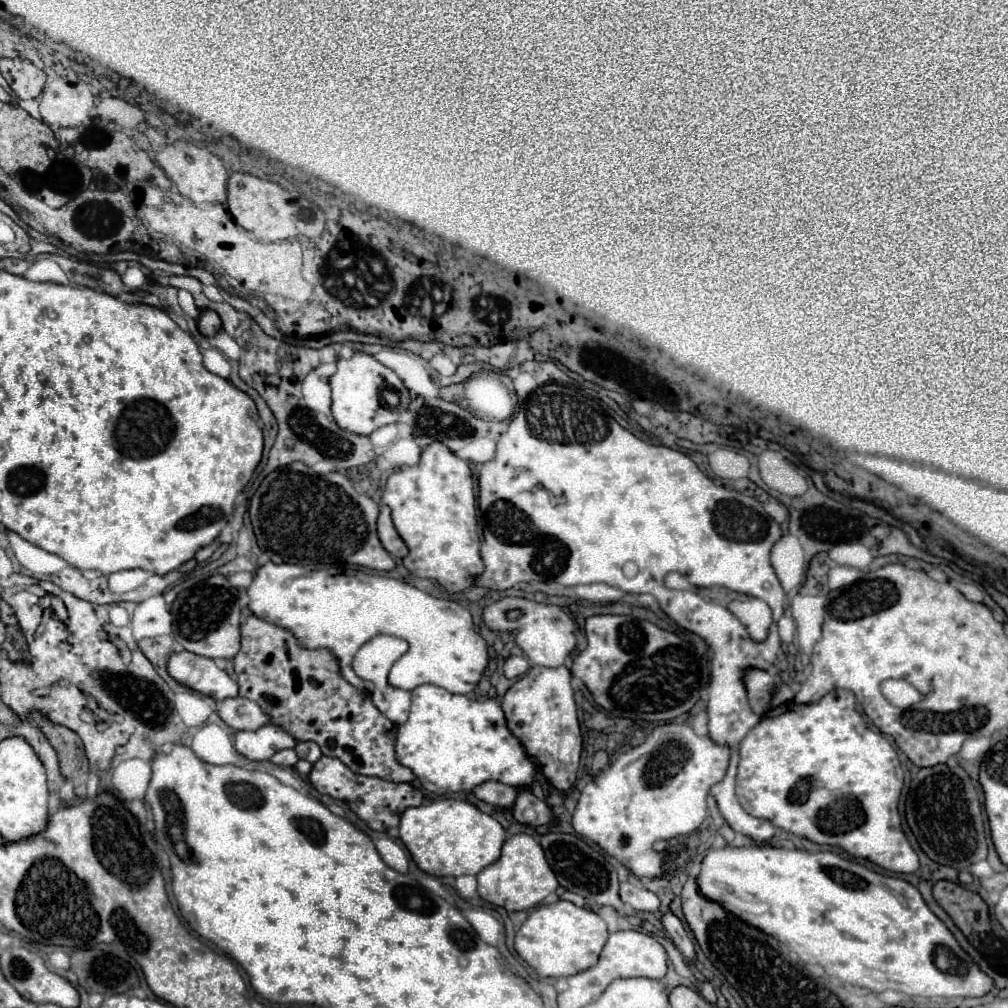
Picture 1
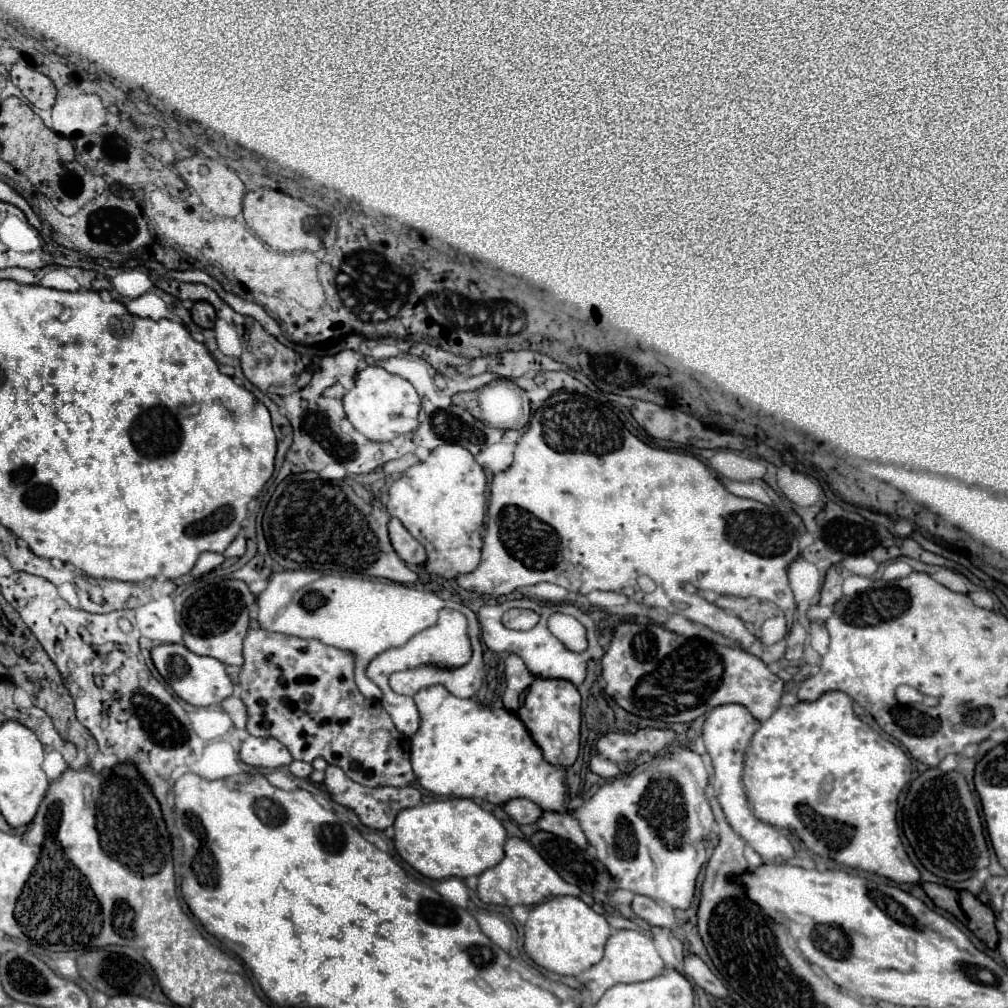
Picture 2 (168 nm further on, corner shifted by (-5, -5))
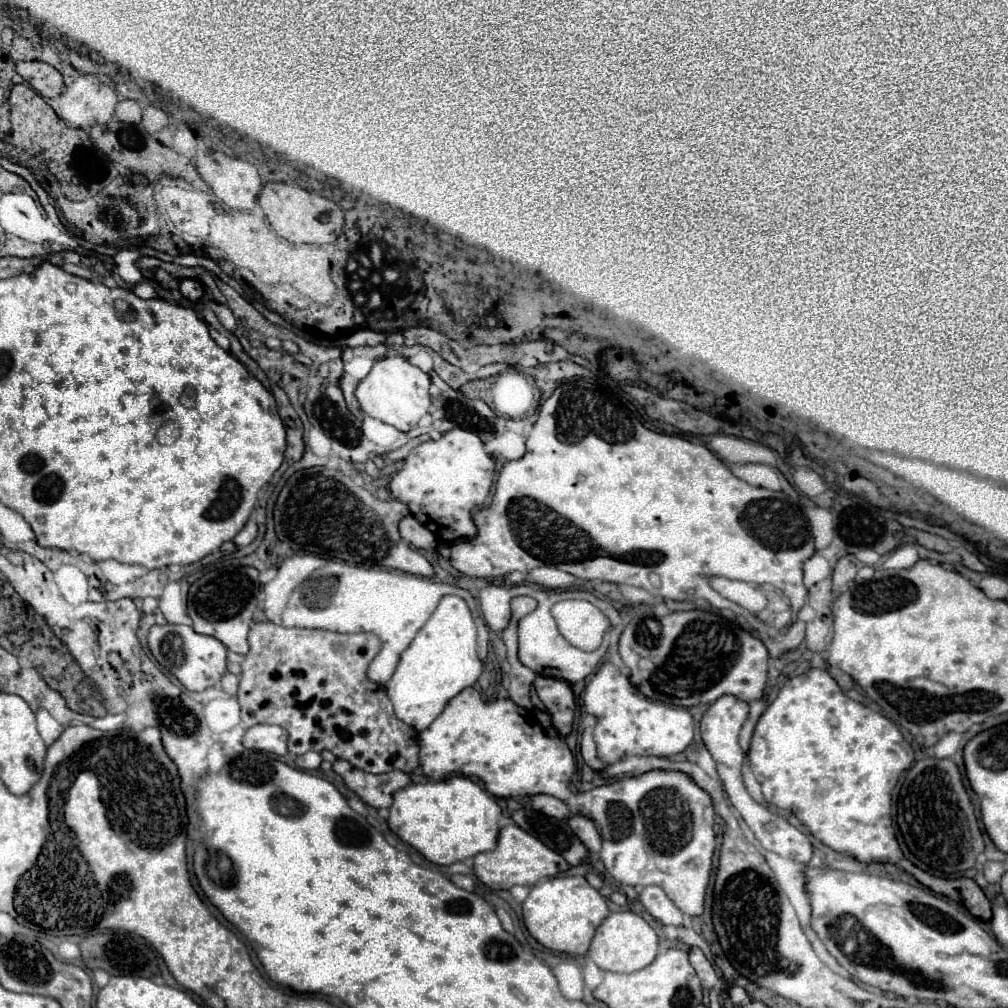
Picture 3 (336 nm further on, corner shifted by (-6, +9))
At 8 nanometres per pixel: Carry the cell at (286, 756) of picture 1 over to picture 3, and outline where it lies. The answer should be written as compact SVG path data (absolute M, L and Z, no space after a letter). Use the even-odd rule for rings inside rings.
M306 752L306 754L302 754L302 756L296 756L294 762L296 762L296 766L300 766L300 768L304 768L304 770L316 770L316 768L320 766L322 758L320 758L318 752Z

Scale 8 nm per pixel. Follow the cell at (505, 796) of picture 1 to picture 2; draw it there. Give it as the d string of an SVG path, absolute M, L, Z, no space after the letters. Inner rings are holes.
M515 798L515 800L509 800L503 810L517 822L517 824L529 824L529 826L537 826L539 818L543 816L543 810L527 800L527 798Z

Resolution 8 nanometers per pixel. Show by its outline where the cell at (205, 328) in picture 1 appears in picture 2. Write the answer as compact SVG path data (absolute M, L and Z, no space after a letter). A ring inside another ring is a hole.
M195 302L191 308L191 318L201 328L213 328L215 310L213 306L209 306L209 302Z

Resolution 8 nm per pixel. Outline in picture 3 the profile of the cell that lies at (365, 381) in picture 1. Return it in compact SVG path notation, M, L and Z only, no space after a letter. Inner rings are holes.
M390 354L386 358L376 360L370 374L358 382L356 398L360 402L360 408L368 416L372 416L380 422L386 422L402 432L408 432L410 428L414 428L418 424L418 420L428 412L428 408L432 404L428 386L430 386L430 376L426 372L412 366L402 356Z

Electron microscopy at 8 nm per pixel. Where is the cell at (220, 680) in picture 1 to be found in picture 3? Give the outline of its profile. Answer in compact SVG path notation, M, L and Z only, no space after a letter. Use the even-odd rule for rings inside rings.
M152 626L148 632L148 648L152 656L190 692L202 692L210 686L216 686L226 674L226 646L212 636L196 634L192 626Z

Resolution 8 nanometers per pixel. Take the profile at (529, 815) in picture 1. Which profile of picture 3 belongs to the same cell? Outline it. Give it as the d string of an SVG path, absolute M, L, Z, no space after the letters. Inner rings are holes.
M574 814L574 816L570 816L566 822L568 822L570 828L574 830L574 834L586 844L586 848L588 848L590 852L598 852L598 850L600 850L602 838L600 838L600 834L598 834L598 830L596 830L596 826L594 826L594 822L592 822L590 818Z

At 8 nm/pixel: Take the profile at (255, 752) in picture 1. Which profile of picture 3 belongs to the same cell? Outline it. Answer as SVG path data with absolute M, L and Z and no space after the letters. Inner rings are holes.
M256 724L256 726L248 728L244 734L244 746L250 750L284 756L284 754L288 754L286 744L288 744L286 730L280 726L272 726L272 724Z

